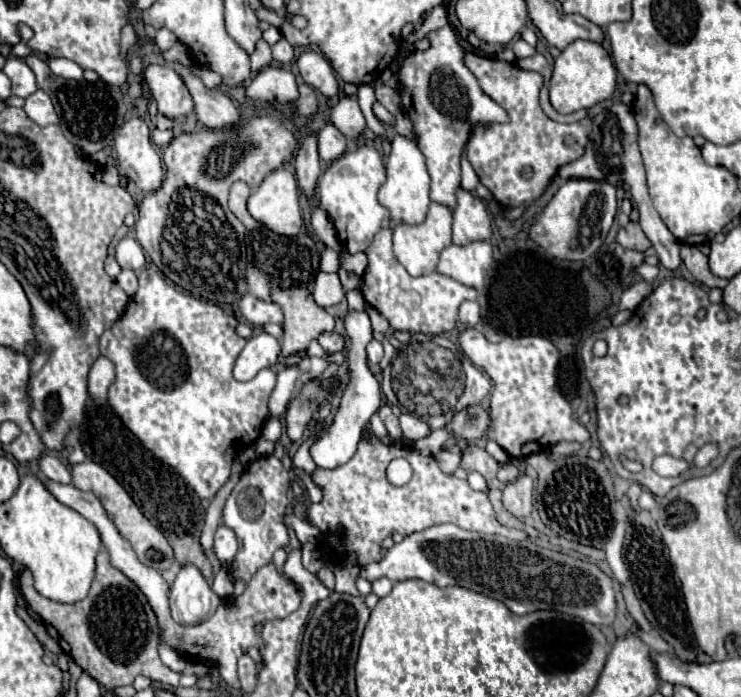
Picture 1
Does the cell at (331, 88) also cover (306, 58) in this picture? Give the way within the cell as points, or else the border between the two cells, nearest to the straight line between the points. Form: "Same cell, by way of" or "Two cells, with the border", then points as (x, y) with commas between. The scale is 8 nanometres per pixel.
Same cell, by way of (328, 83)

